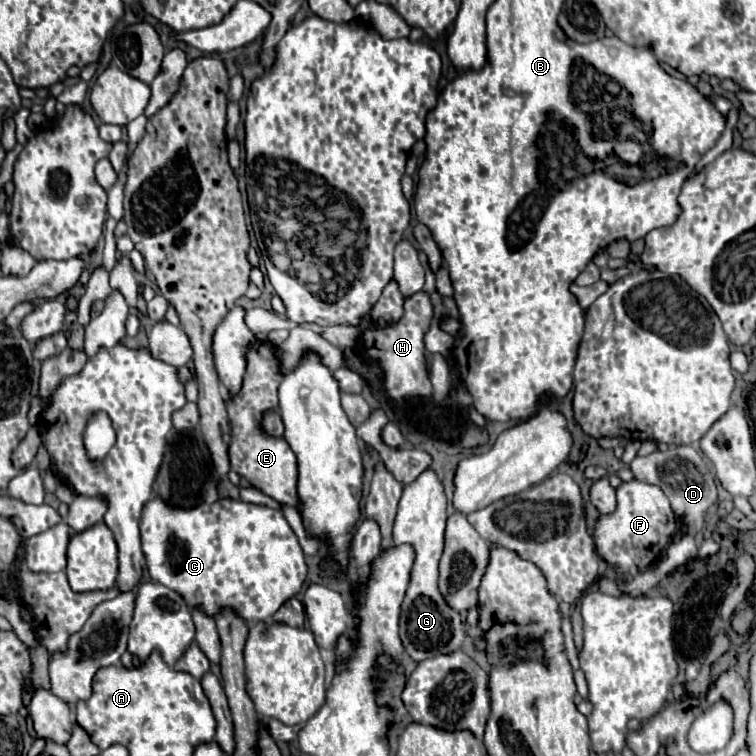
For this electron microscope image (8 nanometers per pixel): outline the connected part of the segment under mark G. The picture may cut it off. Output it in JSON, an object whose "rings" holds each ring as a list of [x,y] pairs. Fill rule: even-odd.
{"rings":[[[434,470],[422,472],[414,482],[404,486],[402,498],[398,502],[398,514],[394,520],[392,540],[394,544],[408,542],[414,546],[416,560],[410,576],[410,586],[404,596],[402,616],[400,616],[400,638],[406,654],[420,662],[436,654],[448,654],[462,648],[466,640],[466,624],[462,616],[452,610],[438,592],[438,560],[444,548],[444,528],[446,528],[446,494],[442,482]]]}

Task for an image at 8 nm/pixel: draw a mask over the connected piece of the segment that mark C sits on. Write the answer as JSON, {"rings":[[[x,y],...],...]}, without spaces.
{"rings":[[[152,496],[142,508],[142,552],[154,582],[178,592],[190,608],[198,606],[206,616],[216,616],[222,608],[238,612],[246,622],[268,620],[286,600],[298,594],[306,580],[304,552],[280,510],[246,504],[242,500],[220,498],[214,504],[194,508],[170,508],[160,496]]]}

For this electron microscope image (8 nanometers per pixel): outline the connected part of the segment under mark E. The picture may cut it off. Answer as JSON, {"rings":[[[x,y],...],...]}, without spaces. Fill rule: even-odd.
{"rings":[[[254,342],[254,348],[246,352],[246,376],[242,380],[242,388],[238,394],[228,396],[228,424],[230,424],[230,444],[228,458],[230,470],[238,472],[246,478],[254,488],[272,496],[280,504],[290,504],[300,508],[300,500],[296,494],[298,470],[296,456],[280,436],[270,436],[262,428],[262,414],[266,410],[278,410],[278,386],[282,382],[282,366],[274,356],[274,344],[270,342]]]}

